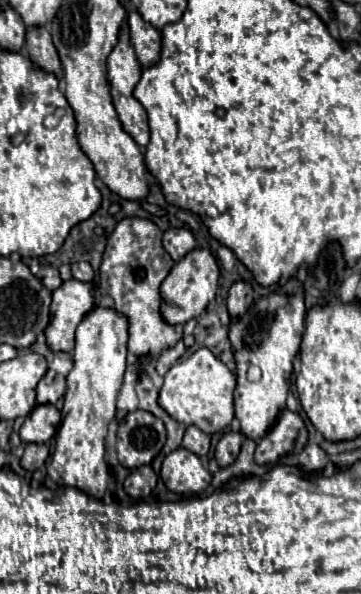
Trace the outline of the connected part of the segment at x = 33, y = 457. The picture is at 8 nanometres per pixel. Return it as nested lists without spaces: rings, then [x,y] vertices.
[[[30,443],[30,445],[24,445],[24,455],[20,457],[20,465],[26,471],[32,473],[32,471],[36,471],[36,469],[40,469],[44,465],[46,457],[48,457],[48,447],[46,445]]]

